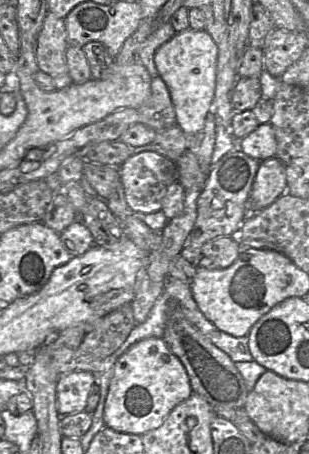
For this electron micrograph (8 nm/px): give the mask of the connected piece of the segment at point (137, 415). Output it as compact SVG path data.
M163 338L143 339L131 346L115 363L104 407L104 424L116 432L144 435L162 425L171 410L193 393L185 367Z

